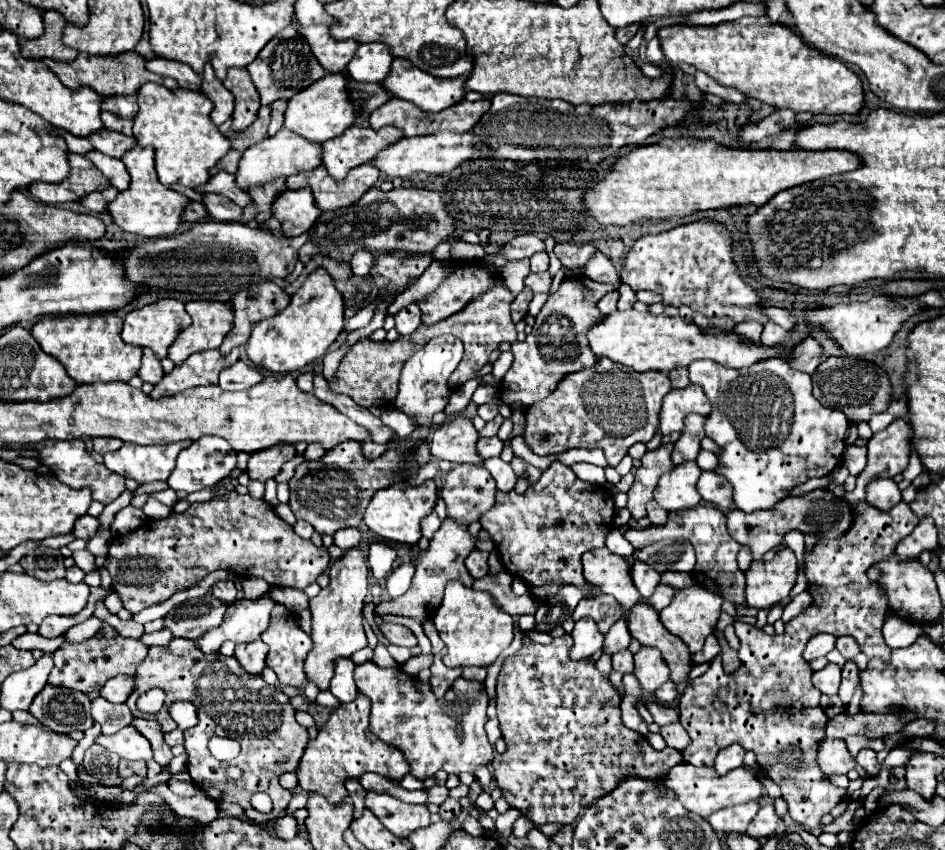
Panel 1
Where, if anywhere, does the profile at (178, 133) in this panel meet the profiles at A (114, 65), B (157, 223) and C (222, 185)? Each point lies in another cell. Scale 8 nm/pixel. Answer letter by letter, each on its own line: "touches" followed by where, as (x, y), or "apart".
A: touches (157, 83)
B: touches (154, 163)
C: touches (205, 183)

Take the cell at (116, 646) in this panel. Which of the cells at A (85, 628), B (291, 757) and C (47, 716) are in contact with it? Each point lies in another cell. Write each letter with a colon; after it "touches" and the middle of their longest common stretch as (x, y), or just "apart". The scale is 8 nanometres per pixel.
A: touches (79, 642)
B: touches (141, 661)
C: touches (67, 689)

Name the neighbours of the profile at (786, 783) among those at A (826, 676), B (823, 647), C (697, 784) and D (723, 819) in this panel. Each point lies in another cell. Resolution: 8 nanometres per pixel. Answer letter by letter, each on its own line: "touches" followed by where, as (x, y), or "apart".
A: touches (813, 684)
B: touches (810, 638)
C: touches (697, 766)
D: apart

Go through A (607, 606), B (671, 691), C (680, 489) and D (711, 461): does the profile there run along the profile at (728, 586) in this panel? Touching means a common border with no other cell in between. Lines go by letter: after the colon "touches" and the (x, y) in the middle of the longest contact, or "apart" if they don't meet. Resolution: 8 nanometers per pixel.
A: apart
B: apart
C: touches (685, 507)
D: apart

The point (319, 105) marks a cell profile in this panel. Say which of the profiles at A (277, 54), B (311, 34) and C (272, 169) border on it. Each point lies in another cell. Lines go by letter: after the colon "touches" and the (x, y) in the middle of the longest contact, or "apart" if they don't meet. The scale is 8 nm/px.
A: touches (308, 86)
B: touches (336, 72)
C: touches (301, 136)

